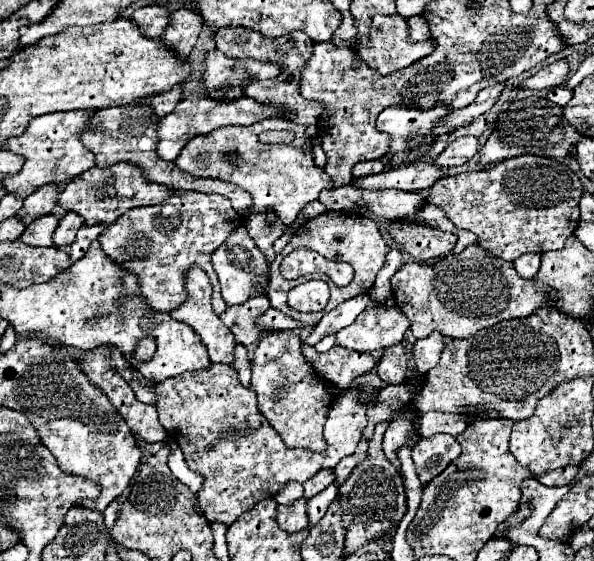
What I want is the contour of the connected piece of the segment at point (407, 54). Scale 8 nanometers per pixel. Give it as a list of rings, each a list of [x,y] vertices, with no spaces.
[[[376,16],[372,20],[372,34],[370,34],[370,46],[360,50],[360,58],[378,74],[392,74],[400,68],[406,68],[414,64],[416,60],[428,56],[434,50],[432,40],[422,40],[422,42],[412,42],[408,34],[408,20],[402,16]]]

